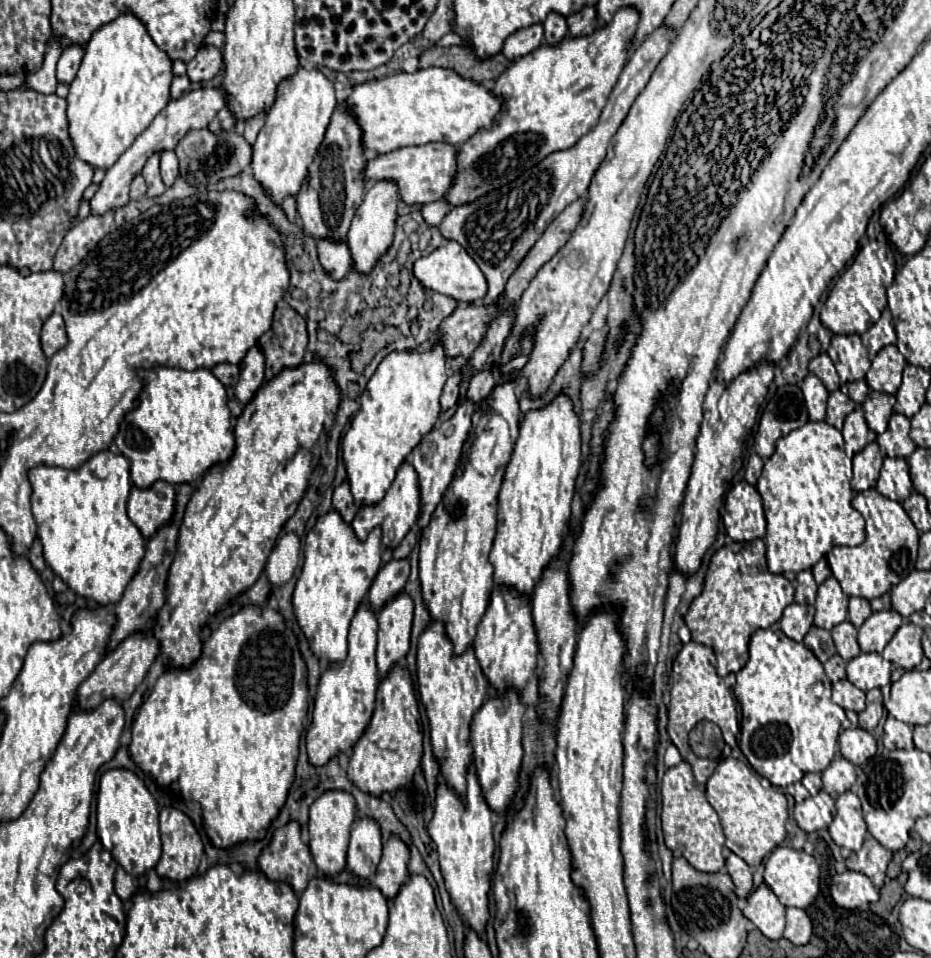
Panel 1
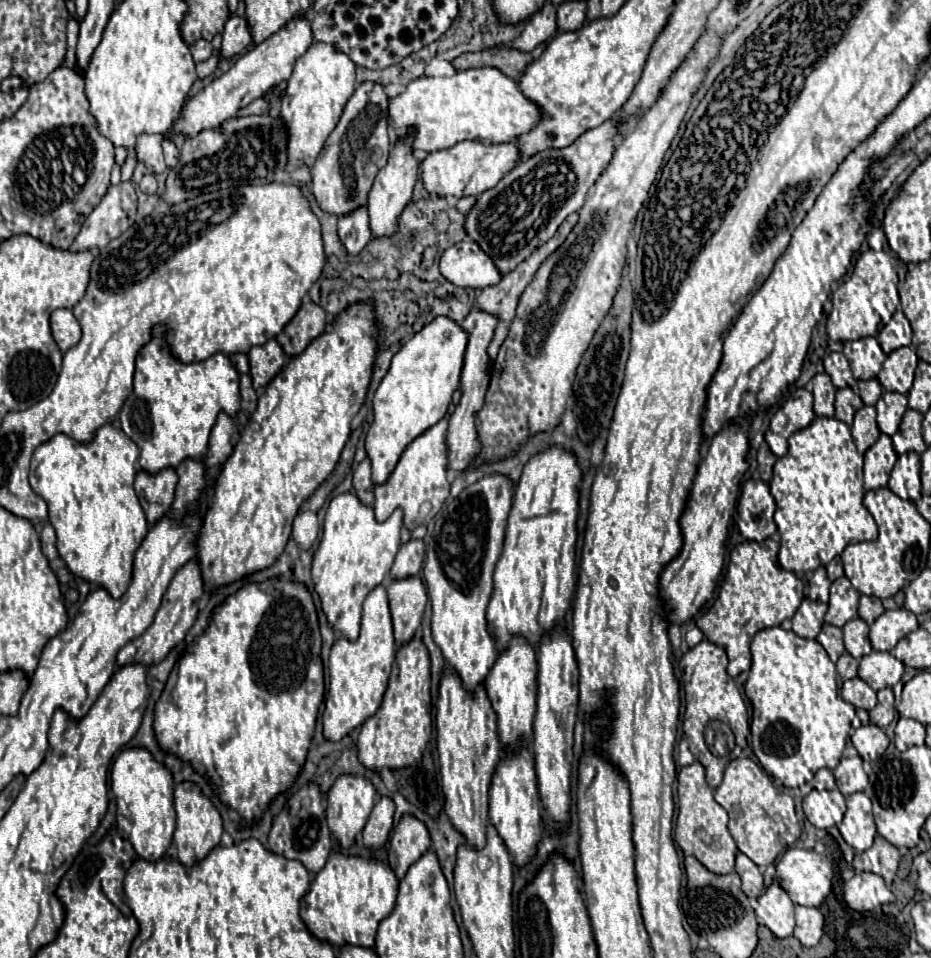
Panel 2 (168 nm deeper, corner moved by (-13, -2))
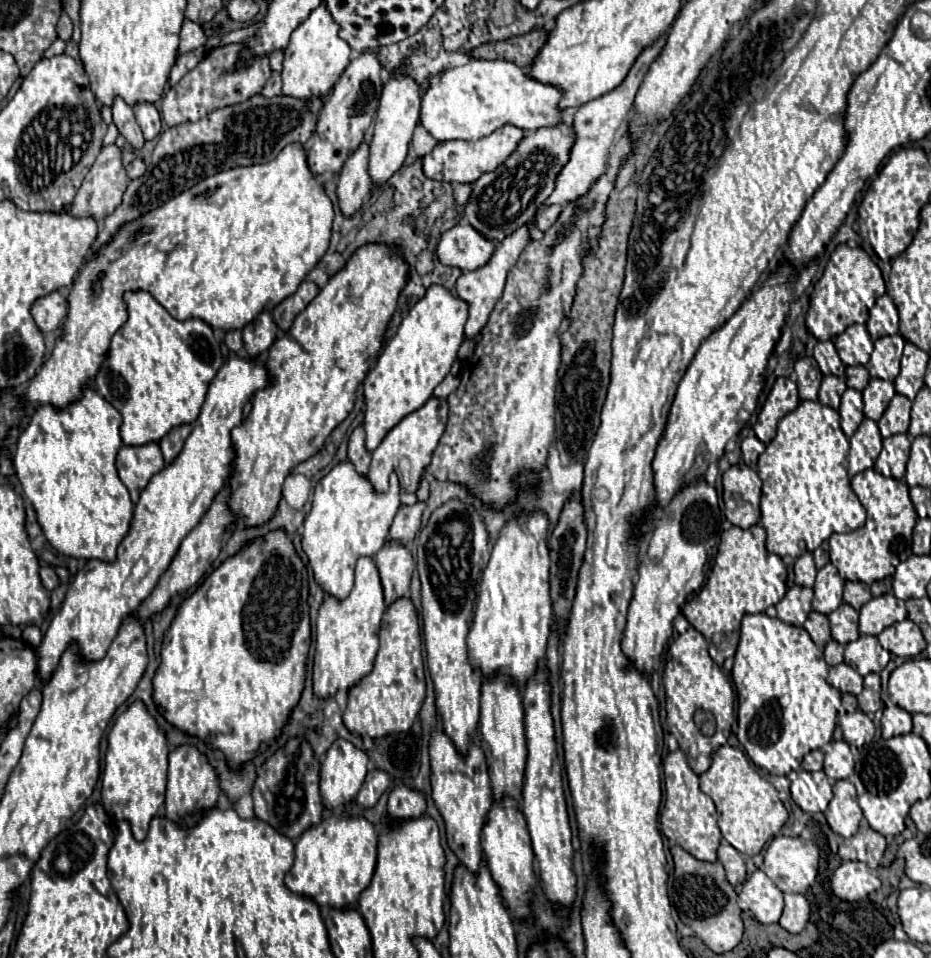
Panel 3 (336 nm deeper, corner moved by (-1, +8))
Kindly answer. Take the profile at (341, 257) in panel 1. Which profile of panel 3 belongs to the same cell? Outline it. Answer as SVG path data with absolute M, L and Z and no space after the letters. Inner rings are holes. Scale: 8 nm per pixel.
M368 140L358 146L358 150L344 162L338 182L340 208L346 216L360 210L364 198L370 194L372 180L368 174Z

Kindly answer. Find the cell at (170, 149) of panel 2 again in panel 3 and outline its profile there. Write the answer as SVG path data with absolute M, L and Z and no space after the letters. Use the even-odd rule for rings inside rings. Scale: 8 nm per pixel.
M140 102L140 104L134 106L134 114L136 114L136 120L138 120L146 140L152 140L154 136L158 136L158 132L160 132L160 114L158 114L154 104Z

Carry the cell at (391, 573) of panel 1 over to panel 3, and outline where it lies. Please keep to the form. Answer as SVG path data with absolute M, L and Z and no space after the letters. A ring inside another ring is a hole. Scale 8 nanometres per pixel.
M416 502L414 506L400 506L390 526L390 538L406 546L412 546L412 540L420 528L424 508L426 508L426 502Z

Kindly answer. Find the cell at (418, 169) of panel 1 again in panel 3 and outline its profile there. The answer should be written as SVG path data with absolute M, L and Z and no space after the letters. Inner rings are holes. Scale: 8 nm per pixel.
M502 126L500 130L494 130L490 136L480 138L476 142L468 142L468 140L440 142L430 154L424 156L424 174L432 180L452 182L452 184L454 182L476 182L480 174L496 170L496 166L500 166L508 158L508 154L516 150L520 138L524 138L524 130L516 126Z

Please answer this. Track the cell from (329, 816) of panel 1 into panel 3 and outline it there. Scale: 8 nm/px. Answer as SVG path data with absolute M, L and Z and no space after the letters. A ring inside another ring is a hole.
M338 738L326 752L320 768L320 794L324 806L338 810L356 798L366 778L368 756L352 742Z

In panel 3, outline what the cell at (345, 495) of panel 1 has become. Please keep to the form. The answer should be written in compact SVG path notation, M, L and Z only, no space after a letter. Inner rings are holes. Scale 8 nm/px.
M356 426L354 432L350 434L350 442L348 442L348 460L356 466L356 472L366 476L368 474L368 466L370 466L370 452L364 446L364 428Z

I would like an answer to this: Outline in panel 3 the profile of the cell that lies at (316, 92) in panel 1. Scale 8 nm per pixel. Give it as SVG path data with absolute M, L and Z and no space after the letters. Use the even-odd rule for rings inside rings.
M324 2L316 10L312 10L312 14L292 32L284 52L282 94L294 98L318 98L326 96L332 90L350 62L350 46L338 36L338 32L340 26L332 22L332 14L328 14Z

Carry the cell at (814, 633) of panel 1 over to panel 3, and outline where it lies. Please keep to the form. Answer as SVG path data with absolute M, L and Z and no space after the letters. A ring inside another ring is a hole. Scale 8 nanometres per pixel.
M812 610L808 614L808 620L804 622L804 628L806 628L806 632L810 634L810 638L814 640L814 644L818 648L824 648L826 642L832 638L830 636L830 622L828 622L826 614L820 614L820 612Z

